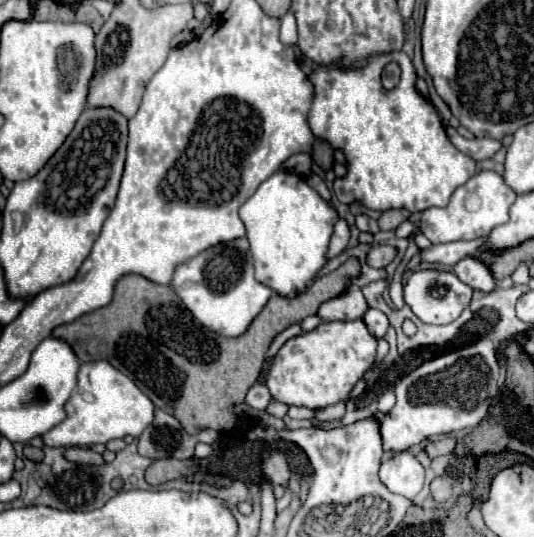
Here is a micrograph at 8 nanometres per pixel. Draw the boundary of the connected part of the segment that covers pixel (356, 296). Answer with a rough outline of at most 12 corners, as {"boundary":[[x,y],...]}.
{"boundary":[[351,283],[325,301],[323,321],[361,319],[367,301]]}

